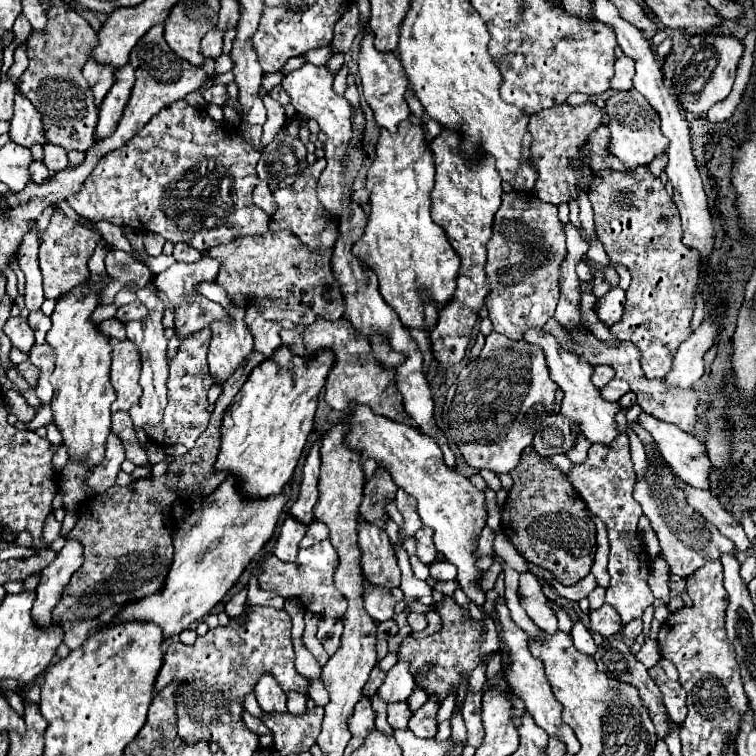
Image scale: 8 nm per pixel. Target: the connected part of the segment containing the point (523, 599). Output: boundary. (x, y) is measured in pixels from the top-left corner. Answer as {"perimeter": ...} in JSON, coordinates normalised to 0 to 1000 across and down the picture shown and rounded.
{"perimeter":[[[688,758],[688,776],[685,776],[685,787],[688,787],[688,800],[690,806],[701,813],[701,819],[706,824],[712,824],[712,829],[717,829],[720,835],[730,837],[738,829],[735,813],[728,806],[728,795],[725,790],[717,784],[714,769],[706,758]]]}

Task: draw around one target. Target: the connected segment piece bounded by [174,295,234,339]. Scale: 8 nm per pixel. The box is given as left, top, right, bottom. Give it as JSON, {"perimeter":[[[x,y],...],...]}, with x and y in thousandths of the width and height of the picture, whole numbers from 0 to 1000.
{"perimeter":[[[257,390],[257,393],[251,393],[249,403],[238,403],[233,409],[230,438],[233,438],[235,448],[246,448],[246,443],[275,435],[278,427],[283,427],[283,425],[307,427],[310,422],[304,417],[299,417],[299,411],[294,411],[294,406],[288,406],[288,401],[283,401],[267,390]]]}

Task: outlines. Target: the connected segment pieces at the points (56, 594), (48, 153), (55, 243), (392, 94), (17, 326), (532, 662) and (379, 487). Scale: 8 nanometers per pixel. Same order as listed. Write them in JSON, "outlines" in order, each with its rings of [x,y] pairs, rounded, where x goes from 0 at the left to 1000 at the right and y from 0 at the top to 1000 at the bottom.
{"outlines":[[[[87,716],[77,737],[56,755],[42,803],[42,819],[50,832],[61,835],[69,827],[69,806],[77,800],[82,782],[108,742],[108,721],[103,716]]],[[[61,189],[58,192],[58,218],[71,229],[71,226],[79,226],[90,218],[90,208],[87,208],[87,200],[77,192],[66,192]]],[[[74,279],[66,290],[63,303],[56,311],[56,324],[53,324],[53,356],[58,366],[58,390],[82,393],[93,388],[101,377],[108,377],[119,364],[116,343],[132,319],[135,319],[135,311],[130,306],[114,303],[93,292],[82,279]]],[[[487,41],[484,49],[476,54],[476,73],[474,73],[474,97],[476,97],[476,110],[481,120],[481,131],[495,147],[497,163],[503,168],[511,168],[513,173],[524,173],[524,165],[534,157],[542,155],[542,144],[534,134],[534,120],[537,120],[537,102],[532,94],[532,86],[526,75],[516,67],[500,67],[495,62],[495,44]]],[[[13,419],[5,430],[5,440],[13,446],[19,459],[24,459],[34,467],[45,456],[45,438],[42,438],[42,433],[37,430],[37,425],[32,419]]],[[[667,790],[656,792],[656,811],[659,811],[661,832],[664,832],[664,848],[667,848],[667,856],[669,856],[669,858],[661,861],[661,866],[664,866],[664,872],[667,872],[667,885],[669,885],[667,893],[669,893],[669,901],[675,903],[675,911],[683,914],[683,919],[693,927],[696,940],[706,948],[709,959],[717,962],[728,975],[743,978],[743,983],[749,985],[749,993],[757,996],[757,999],[762,999],[765,991],[767,991],[767,983],[765,983],[759,967],[743,954],[743,933],[733,922],[728,903],[722,901],[717,874],[709,872],[709,869],[704,869],[704,864],[698,861],[696,837],[677,820]]],[[[500,618],[497,631],[492,631],[489,636],[484,636],[481,642],[481,660],[476,668],[476,679],[481,681],[484,689],[497,692],[500,697],[508,697],[511,689],[511,679],[508,679],[508,665],[511,660],[521,660],[524,652],[524,639],[519,639],[516,628]]]]}

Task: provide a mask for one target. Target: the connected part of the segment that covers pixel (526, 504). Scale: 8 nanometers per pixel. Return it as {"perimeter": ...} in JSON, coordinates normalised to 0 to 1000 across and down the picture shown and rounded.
{"perimeter":[[[696,591],[690,607],[685,610],[685,618],[680,618],[675,628],[680,634],[680,642],[672,649],[672,660],[664,671],[664,705],[696,742],[725,753],[743,774],[762,774],[780,758],[788,731],[788,700],[772,673],[772,665],[767,663],[749,628],[735,615],[717,612],[706,591]]]}

